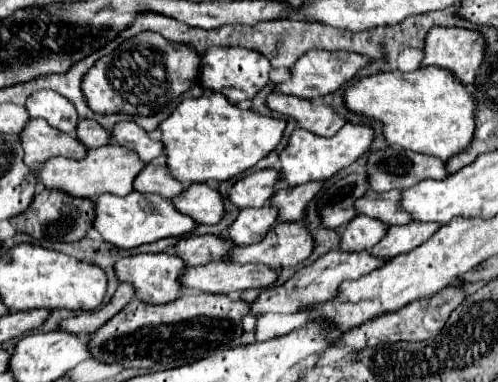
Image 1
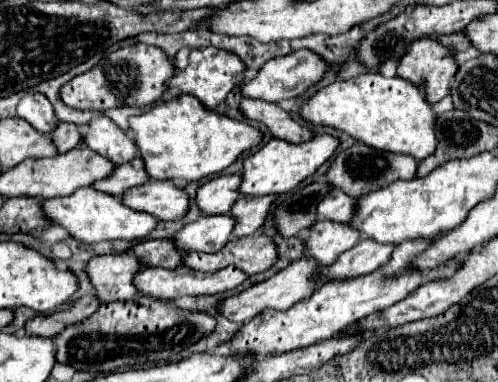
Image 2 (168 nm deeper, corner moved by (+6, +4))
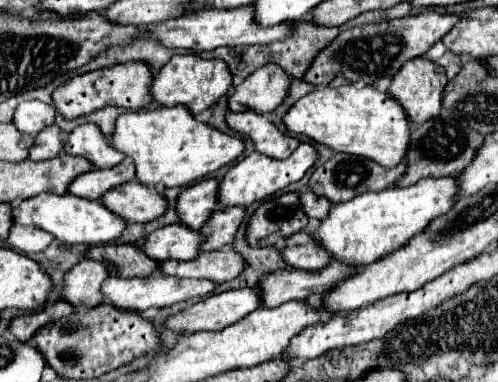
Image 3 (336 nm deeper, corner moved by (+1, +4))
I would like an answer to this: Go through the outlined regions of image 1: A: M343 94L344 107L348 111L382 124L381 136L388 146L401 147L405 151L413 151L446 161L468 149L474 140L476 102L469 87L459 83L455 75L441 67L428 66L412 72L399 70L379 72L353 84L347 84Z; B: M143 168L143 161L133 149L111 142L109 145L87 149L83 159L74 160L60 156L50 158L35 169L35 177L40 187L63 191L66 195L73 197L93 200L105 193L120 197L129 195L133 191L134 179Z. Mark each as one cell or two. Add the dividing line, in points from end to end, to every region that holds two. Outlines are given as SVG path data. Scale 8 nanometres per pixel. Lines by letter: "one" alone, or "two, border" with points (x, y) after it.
A: one
B: one

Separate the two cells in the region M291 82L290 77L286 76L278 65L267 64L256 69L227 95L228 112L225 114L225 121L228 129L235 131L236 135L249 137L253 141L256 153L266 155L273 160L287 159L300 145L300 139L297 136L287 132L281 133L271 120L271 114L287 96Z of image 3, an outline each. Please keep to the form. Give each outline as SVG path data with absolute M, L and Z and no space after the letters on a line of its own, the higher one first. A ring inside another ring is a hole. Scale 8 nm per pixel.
M264 65L231 89L227 95L228 112L250 110L271 117L287 96L291 82L278 65Z
M250 110L227 112L225 121L229 130L253 141L254 151L273 160L284 160L300 145L297 136L284 133L276 127L271 117Z

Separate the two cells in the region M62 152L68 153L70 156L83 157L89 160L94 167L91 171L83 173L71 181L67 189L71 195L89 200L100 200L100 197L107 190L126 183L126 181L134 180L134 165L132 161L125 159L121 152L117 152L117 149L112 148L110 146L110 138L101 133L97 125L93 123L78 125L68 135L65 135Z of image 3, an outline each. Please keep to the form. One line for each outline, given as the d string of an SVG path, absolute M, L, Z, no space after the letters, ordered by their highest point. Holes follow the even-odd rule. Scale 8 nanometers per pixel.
M85 123L65 135L62 152L83 157L97 169L113 167L124 161L124 156L110 146L110 138L101 133L97 125Z
M131 160L106 169L93 168L71 181L67 191L71 195L89 200L100 200L107 190L117 187L126 181L134 180L134 165Z

